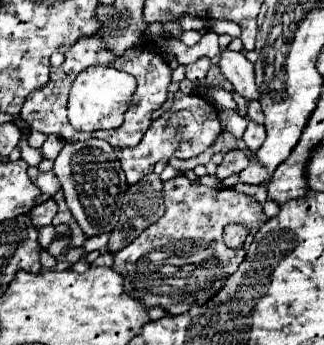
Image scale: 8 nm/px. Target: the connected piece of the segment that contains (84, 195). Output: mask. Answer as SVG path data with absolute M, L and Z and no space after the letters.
M96 137L72 143L64 141L64 147L56 157L52 171L62 183L68 209L72 211L74 219L88 237L114 229L114 225L118 223L118 213L128 183L124 179L120 161L116 159L116 151L108 141Z

